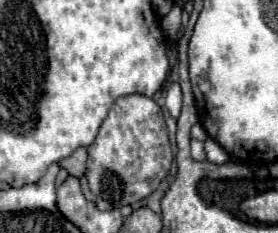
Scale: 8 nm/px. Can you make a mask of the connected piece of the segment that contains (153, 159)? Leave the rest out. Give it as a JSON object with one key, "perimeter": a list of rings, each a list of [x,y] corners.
{"perimeter":[[[132,94],[114,102],[108,118],[100,126],[96,140],[88,146],[86,178],[96,194],[100,210],[120,208],[150,196],[170,174],[172,148],[162,108],[148,96]]]}

